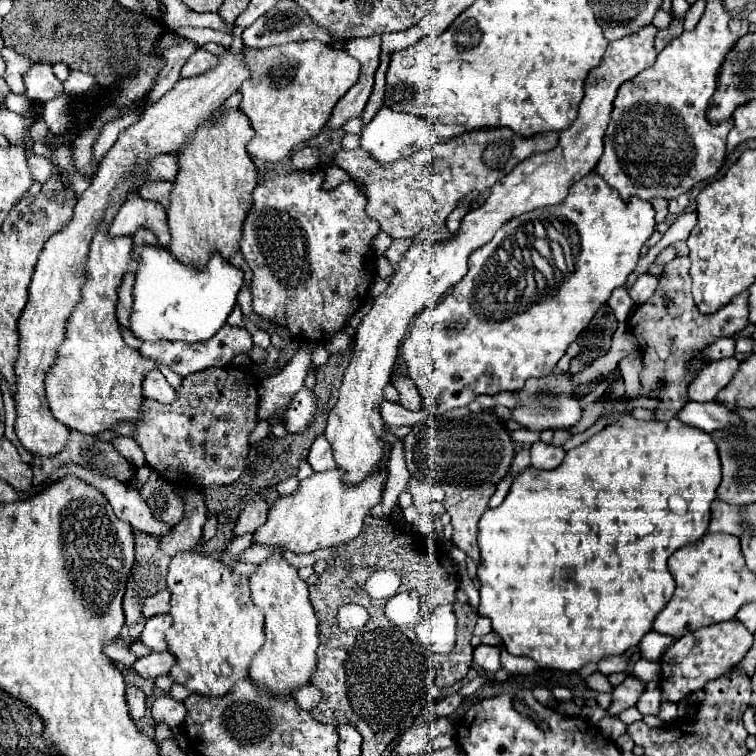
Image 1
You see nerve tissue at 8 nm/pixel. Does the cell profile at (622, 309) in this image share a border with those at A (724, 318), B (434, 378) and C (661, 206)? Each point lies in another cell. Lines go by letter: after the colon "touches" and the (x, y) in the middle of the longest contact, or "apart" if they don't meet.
A: touches (631, 314)
B: touches (612, 291)
C: apart

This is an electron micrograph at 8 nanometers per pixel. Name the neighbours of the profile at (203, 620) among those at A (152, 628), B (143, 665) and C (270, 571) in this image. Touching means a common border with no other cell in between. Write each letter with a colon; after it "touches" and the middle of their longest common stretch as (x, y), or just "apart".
A: touches (168, 629)
B: touches (173, 657)
C: touches (263, 624)

